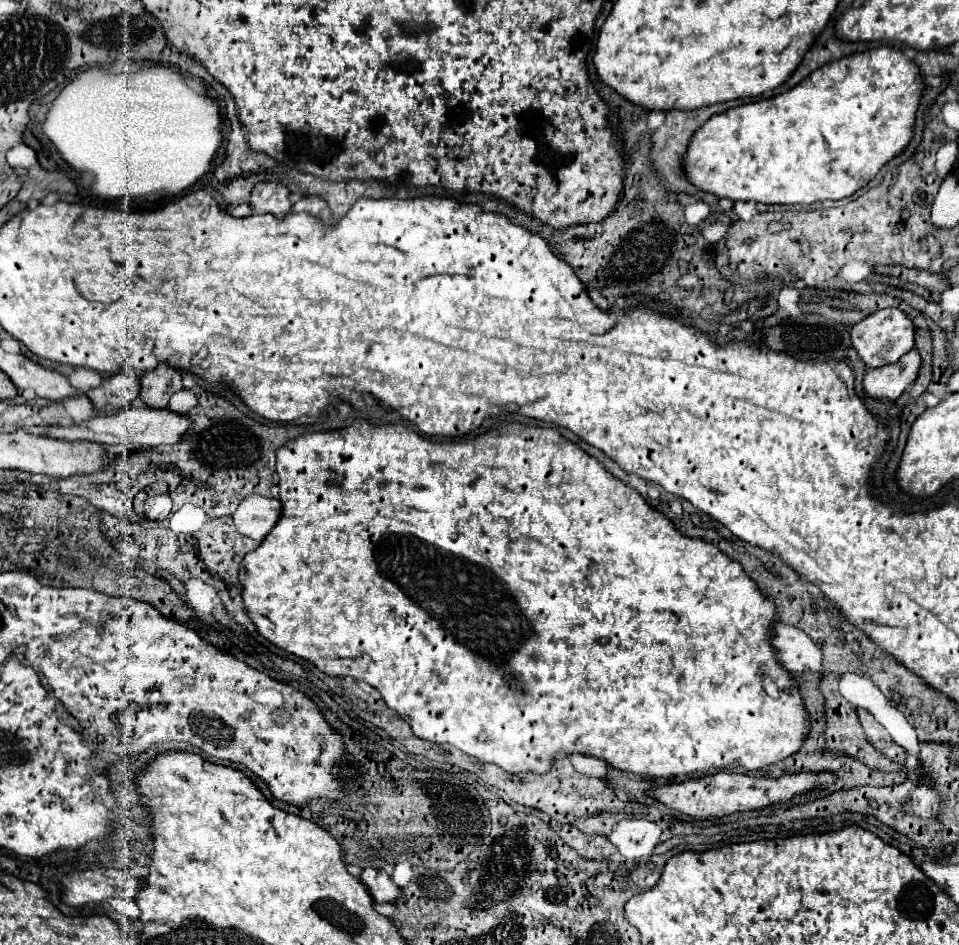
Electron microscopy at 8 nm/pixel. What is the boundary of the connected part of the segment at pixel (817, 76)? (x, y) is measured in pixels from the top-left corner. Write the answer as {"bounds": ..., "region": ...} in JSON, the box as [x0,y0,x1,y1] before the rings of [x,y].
{"bounds":[683,47,923,205],"region":[[[879,47],[879,49],[865,51],[865,53],[855,53],[855,55],[843,57],[839,61],[829,63],[829,65],[823,65],[821,69],[817,69],[815,73],[805,77],[799,85],[795,85],[793,89],[789,89],[781,95],[775,95],[771,99],[763,99],[763,101],[757,101],[757,103],[739,105],[739,107],[733,107],[725,113],[719,113],[719,115],[711,117],[691,137],[691,143],[689,143],[689,147],[683,155],[683,173],[685,173],[687,181],[691,185],[695,185],[699,191],[713,193],[719,199],[729,199],[733,203],[735,201],[755,201],[755,203],[765,203],[765,205],[797,205],[797,203],[811,205],[811,203],[825,201],[825,199],[849,197],[857,189],[867,185],[889,159],[893,159],[897,153],[901,153],[905,149],[905,145],[909,143],[909,139],[913,135],[915,111],[917,111],[917,105],[919,105],[921,91],[923,91],[923,81],[921,81],[921,75],[919,75],[917,67],[913,65],[913,61],[905,59],[905,55],[899,49]]]}

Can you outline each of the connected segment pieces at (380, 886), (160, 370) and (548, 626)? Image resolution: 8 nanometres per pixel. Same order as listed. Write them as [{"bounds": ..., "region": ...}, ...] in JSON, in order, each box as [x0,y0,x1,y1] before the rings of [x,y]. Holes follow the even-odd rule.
[{"bounds":[359,867,401,903],"region":[[[367,867],[367,869],[363,869],[359,879],[365,881],[365,885],[369,887],[371,895],[377,903],[395,903],[401,897],[401,887],[397,887],[391,881],[391,877],[381,869]]]},{"bounds":[139,361,183,409],"region":[[[163,361],[153,371],[143,373],[139,397],[149,407],[161,409],[169,403],[169,397],[179,389],[183,389],[183,373],[179,371],[179,367],[173,367]]]},{"bounds":[241,419,809,777],"region":[[[355,419],[351,425],[347,425],[343,429],[315,431],[315,433],[307,433],[307,435],[301,435],[297,439],[287,441],[283,447],[277,449],[277,467],[275,469],[279,475],[277,487],[279,487],[279,501],[283,503],[283,515],[279,517],[277,525],[269,531],[265,541],[255,551],[247,553],[243,563],[241,563],[243,603],[245,603],[245,609],[249,611],[249,617],[253,619],[253,623],[257,625],[259,633],[265,639],[269,639],[277,647],[285,649],[287,653],[293,653],[293,655],[299,655],[299,657],[311,661],[323,673],[339,675],[339,677],[349,675],[353,679],[361,679],[365,683],[369,683],[371,687],[375,687],[381,693],[387,707],[391,707],[393,711],[397,711],[399,715],[409,719],[413,733],[421,739],[427,739],[433,743],[449,743],[449,745],[461,749],[463,753],[477,757],[479,761],[499,765],[507,773],[529,773],[529,771],[531,773],[547,773],[553,767],[553,761],[557,755],[567,757],[573,753],[581,753],[581,755],[599,757],[621,771],[631,771],[631,773],[649,775],[649,777],[677,777],[677,775],[705,775],[705,771],[711,771],[711,769],[755,771],[755,769],[777,763],[777,761],[793,755],[795,751],[799,751],[805,735],[809,733],[809,719],[807,719],[807,713],[803,709],[801,693],[799,693],[797,685],[791,681],[791,675],[777,663],[773,647],[771,647],[769,629],[771,629],[771,623],[775,621],[775,605],[769,603],[769,599],[765,599],[761,595],[757,585],[743,573],[739,563],[735,563],[733,559],[723,555],[715,545],[709,545],[701,539],[689,539],[689,537],[681,535],[673,527],[673,523],[665,515],[661,515],[659,511],[649,507],[635,489],[629,489],[627,485],[623,485],[617,477],[607,473],[601,463],[597,463],[593,457],[589,457],[577,445],[569,443],[555,429],[531,427],[531,425],[523,425],[523,423],[513,421],[513,423],[495,425],[491,431],[477,435],[473,439],[431,441],[431,439],[421,437],[419,433],[411,431],[409,427],[405,427],[401,423],[381,423],[379,425],[379,423],[373,423],[371,419]],[[761,667],[765,667],[767,675],[777,685],[777,689],[779,689],[777,697],[769,697],[765,693],[765,689],[763,689],[763,677],[765,675],[763,675]]]}]

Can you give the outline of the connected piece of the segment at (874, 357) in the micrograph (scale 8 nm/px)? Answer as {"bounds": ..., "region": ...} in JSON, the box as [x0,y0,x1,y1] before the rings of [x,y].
{"bounds":[851,309,913,367],"region":[[[881,309],[873,315],[867,315],[861,323],[853,325],[851,343],[867,367],[883,367],[899,361],[901,355],[913,349],[913,335],[913,323],[901,309]]]}

